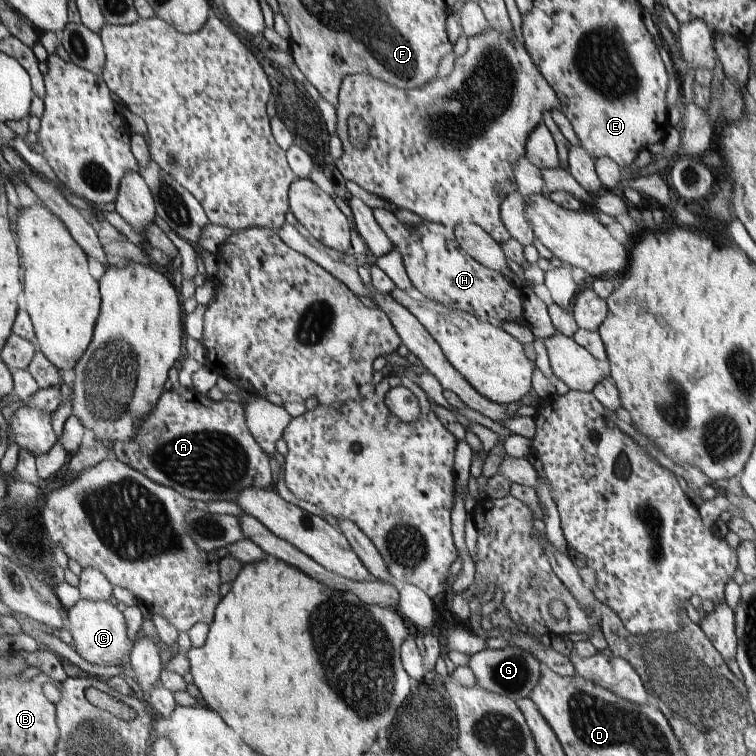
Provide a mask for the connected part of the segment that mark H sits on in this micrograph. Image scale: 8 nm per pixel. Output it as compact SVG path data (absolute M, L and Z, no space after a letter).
M390 209L373 210L374 218L391 238L394 250L400 252L402 260L414 288L434 302L446 308L458 309L493 325L504 322L524 324L524 306L520 290L510 284L502 273L488 268L465 251L457 240L454 228L444 224L423 221L418 226L402 224Z

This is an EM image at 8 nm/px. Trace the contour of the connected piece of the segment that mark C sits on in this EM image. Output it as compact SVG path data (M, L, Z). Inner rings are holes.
M81 599L67 613L75 651L89 663L106 667L117 666L118 662L132 651L132 642L126 636L124 616L110 602L90 602Z

